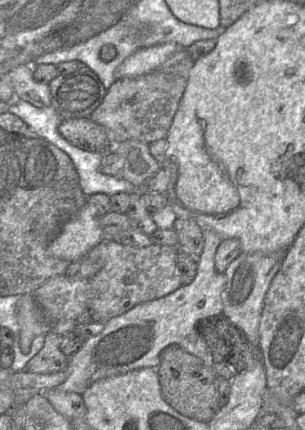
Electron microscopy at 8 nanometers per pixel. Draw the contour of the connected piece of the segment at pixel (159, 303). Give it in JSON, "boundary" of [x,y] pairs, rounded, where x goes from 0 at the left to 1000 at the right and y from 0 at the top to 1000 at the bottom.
{"boundary":[[[666,533],[666,544],[669,574],[652,595],[652,616],[633,653],[616,663],[593,663],[538,691],[452,707],[407,730],[354,744],[344,763],[325,777],[282,788],[259,814],[230,830],[216,856],[220,877],[184,905],[269,919],[318,884],[466,856],[515,858],[528,819],[557,802],[584,802],[662,835],[675,849],[698,851],[698,826],[666,784],[646,772],[643,751],[659,742],[731,726],[728,677],[741,658],[738,635],[721,635],[705,623],[708,581],[731,560],[731,551],[689,533]]]}

